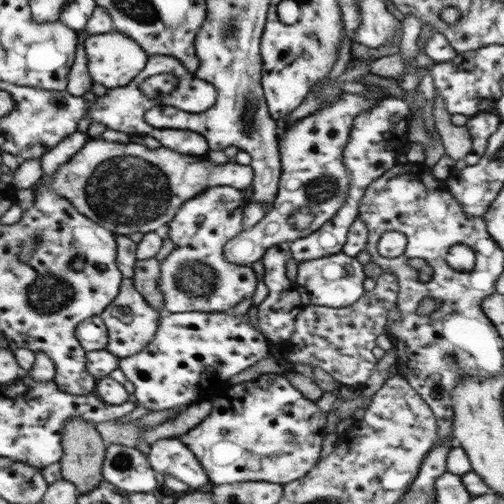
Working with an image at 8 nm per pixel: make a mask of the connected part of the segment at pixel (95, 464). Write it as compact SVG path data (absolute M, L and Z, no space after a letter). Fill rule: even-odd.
M80 417L68 419L63 424L61 445L63 448L63 455L59 462L61 476L64 480L75 484L80 495L93 491L100 483L104 482L102 466L105 459L106 444L93 422Z

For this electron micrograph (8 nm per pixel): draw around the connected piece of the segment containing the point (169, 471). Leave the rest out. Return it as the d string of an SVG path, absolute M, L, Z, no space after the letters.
M179 437L153 442L147 458L156 473L180 479L191 491L208 489L212 485L196 455Z

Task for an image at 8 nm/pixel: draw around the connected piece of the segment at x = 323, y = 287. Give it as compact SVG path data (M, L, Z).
M343 251L324 258L298 262L297 266L296 296L306 305L342 308L354 304L365 293L363 264L358 262L356 257L348 256Z

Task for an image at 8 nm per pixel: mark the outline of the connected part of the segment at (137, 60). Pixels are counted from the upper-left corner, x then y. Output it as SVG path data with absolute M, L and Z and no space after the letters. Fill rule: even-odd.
M118 31L104 34L93 34L83 42L87 59L88 70L93 84L98 83L107 89L126 86L146 66L148 55L144 49L128 35Z

